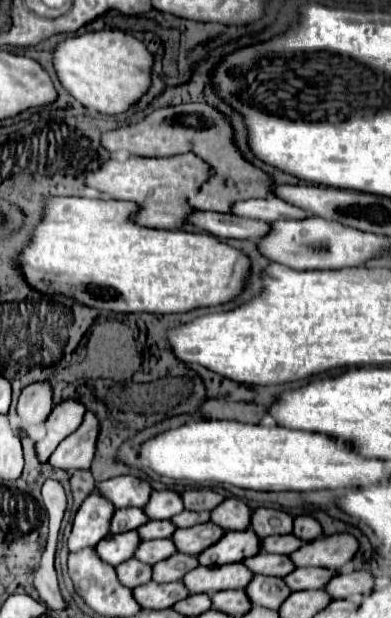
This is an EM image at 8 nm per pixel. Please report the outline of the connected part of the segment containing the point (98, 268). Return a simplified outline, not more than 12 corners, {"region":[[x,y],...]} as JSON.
{"region":[[44,201],[28,285],[116,313],[244,293],[252,259],[130,221],[132,201]]}

